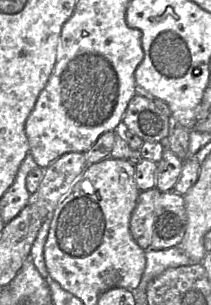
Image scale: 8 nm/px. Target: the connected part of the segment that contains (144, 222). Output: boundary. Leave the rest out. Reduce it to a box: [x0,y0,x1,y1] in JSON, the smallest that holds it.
[130,187,161,250]

